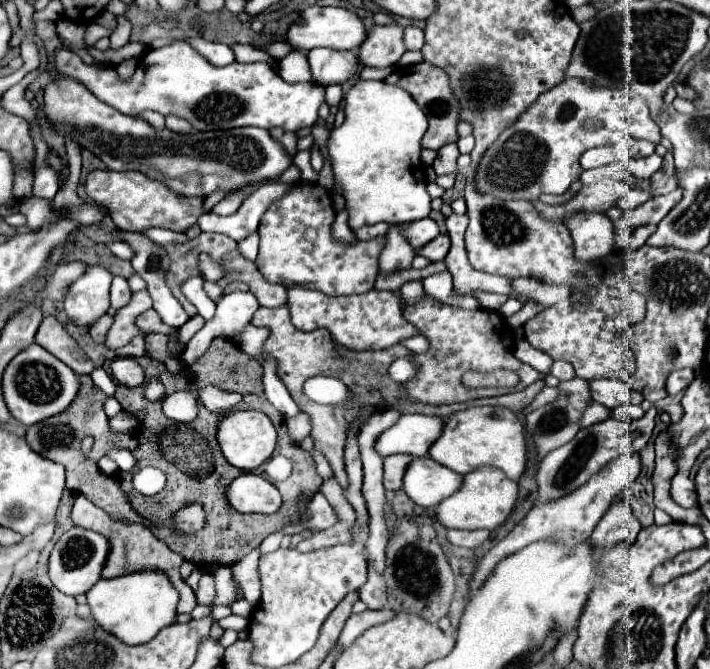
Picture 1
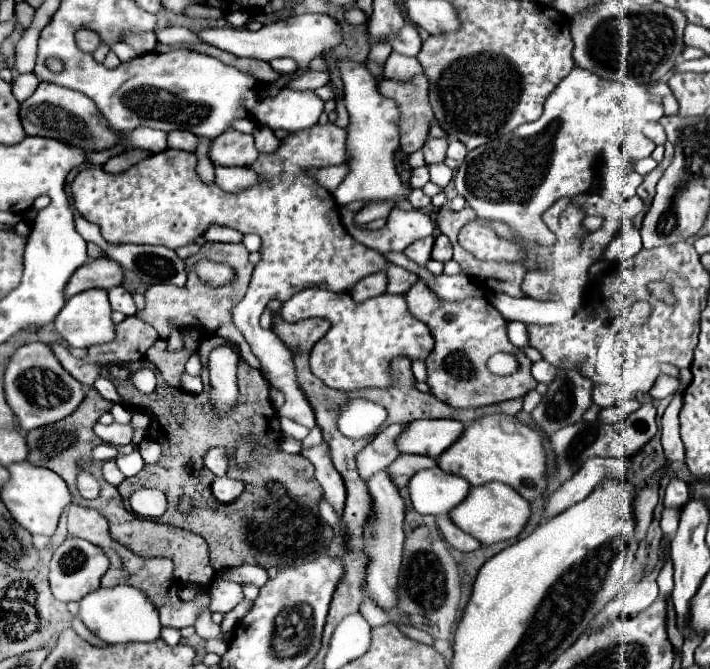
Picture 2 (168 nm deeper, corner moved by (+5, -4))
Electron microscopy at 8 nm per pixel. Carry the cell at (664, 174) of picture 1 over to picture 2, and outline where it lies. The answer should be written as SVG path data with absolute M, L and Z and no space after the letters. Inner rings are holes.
M659 162L659 166L657 166L653 172L649 172L649 174L643 178L641 186L637 188L637 196L639 196L645 204L651 204L651 202L653 202L655 186L657 186L657 182L659 182L659 178L661 178L663 172L665 172L665 166L663 166L663 162Z

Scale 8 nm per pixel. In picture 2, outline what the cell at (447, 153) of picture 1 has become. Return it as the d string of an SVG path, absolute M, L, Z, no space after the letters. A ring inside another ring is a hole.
M429 138L421 148L425 154L425 164L441 164L447 154L447 140L445 138Z

